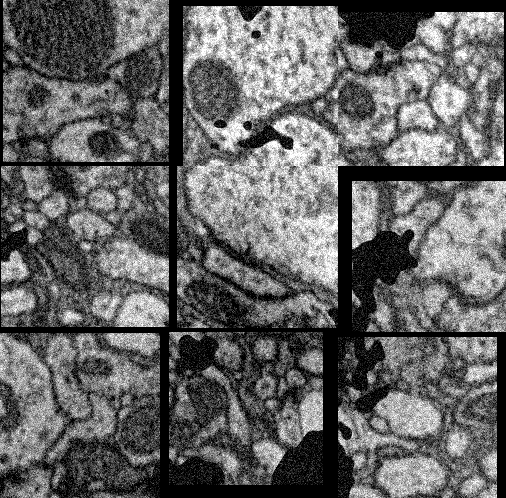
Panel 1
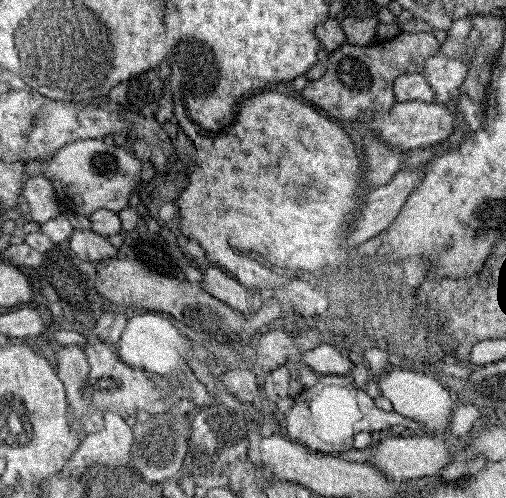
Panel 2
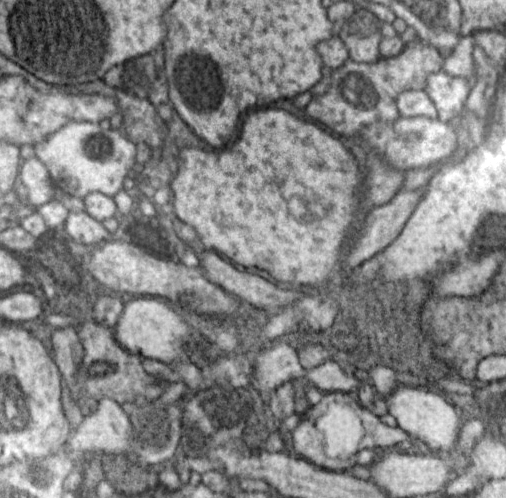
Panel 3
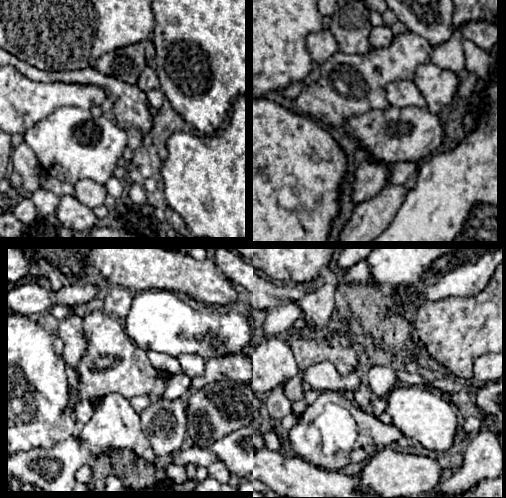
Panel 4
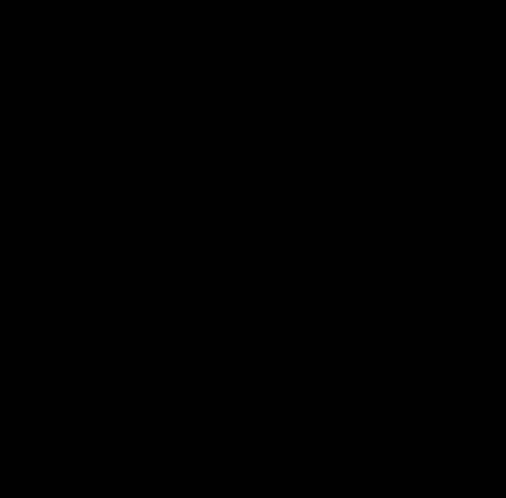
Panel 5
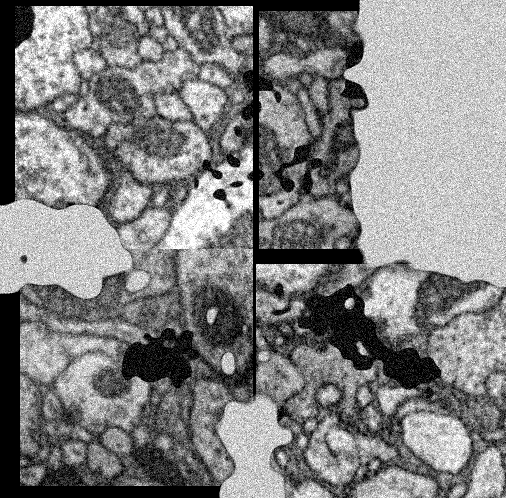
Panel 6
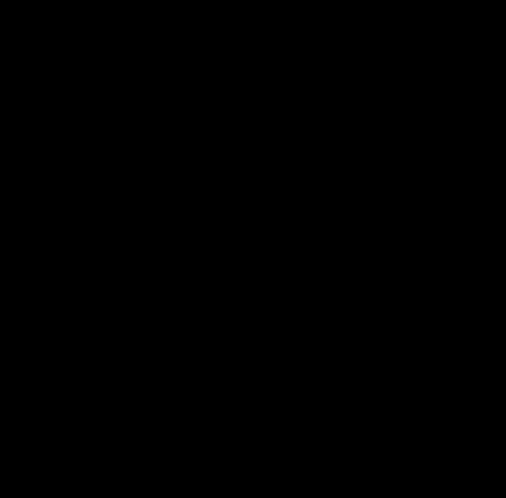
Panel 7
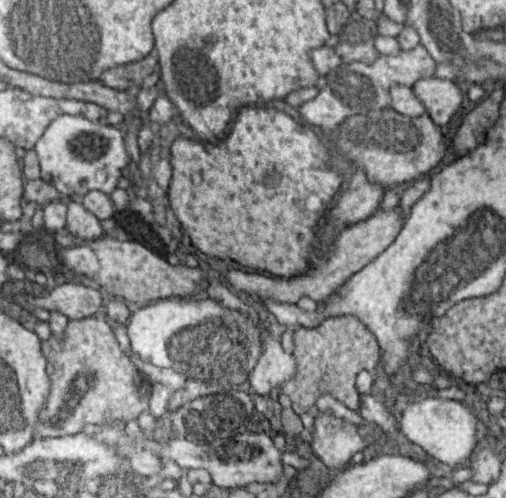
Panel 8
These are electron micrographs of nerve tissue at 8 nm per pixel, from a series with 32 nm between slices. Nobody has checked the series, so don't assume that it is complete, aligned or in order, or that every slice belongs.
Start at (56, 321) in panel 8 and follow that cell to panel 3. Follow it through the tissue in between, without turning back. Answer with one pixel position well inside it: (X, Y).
(67, 351)

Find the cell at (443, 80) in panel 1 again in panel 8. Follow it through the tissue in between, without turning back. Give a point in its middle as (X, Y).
(440, 99)

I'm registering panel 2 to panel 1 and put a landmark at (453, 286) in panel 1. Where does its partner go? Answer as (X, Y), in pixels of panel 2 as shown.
(434, 255)

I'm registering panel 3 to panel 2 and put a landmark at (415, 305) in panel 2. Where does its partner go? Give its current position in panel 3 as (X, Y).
(420, 321)

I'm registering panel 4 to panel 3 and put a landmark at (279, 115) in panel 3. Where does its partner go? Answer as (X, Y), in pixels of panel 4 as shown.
(270, 106)

